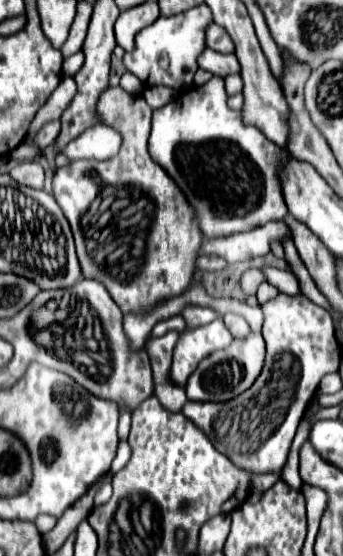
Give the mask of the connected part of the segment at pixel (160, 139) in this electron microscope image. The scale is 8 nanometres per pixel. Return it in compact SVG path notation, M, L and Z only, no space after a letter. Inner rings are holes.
M214 76L204 86L184 90L166 106L154 110L148 150L188 198L188 204L192 206L198 226L206 238L252 230L256 226L264 226L266 222L282 220L288 212L282 198L282 180L278 172L292 158L292 154L288 150L280 150L256 126L246 124L242 110L232 110L228 106L224 78L220 76Z

